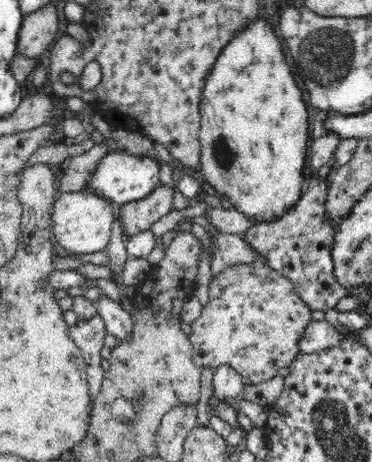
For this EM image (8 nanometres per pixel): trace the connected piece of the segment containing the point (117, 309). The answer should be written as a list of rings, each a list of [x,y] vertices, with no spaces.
[[[104,295],[96,303],[96,308],[98,314],[104,319],[109,334],[118,341],[130,342],[132,340],[132,314],[127,312],[119,301],[115,302]]]

